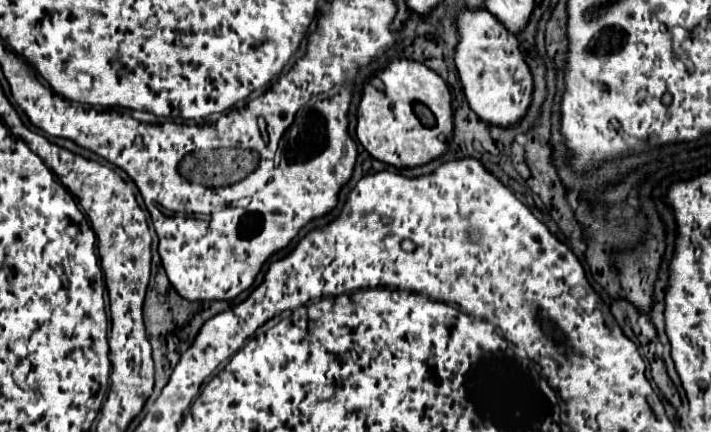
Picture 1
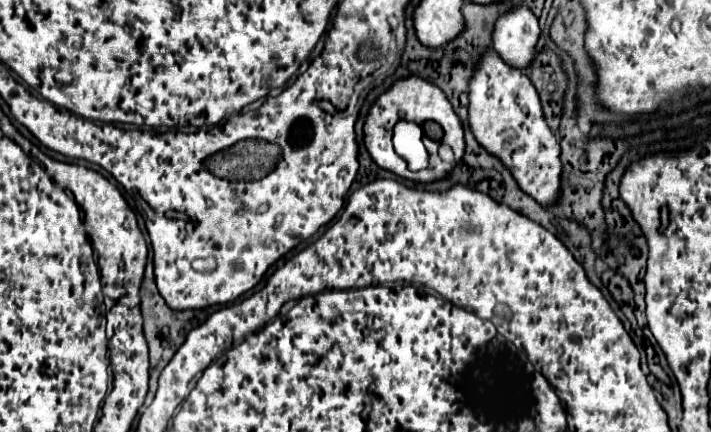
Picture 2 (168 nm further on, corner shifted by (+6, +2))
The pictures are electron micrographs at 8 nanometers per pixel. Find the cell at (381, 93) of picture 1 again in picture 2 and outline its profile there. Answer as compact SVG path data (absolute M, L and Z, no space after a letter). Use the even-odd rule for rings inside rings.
M406 77L406 79L400 79L396 81L386 93L382 93L378 97L378 101L372 105L370 113L368 113L368 119L364 123L364 145L368 149L368 153L372 155L372 159L382 167L382 169L388 169L392 171L394 175L402 177L402 179L410 179L410 181L416 181L416 183L434 183L434 181L442 181L448 177L448 173L456 167L456 163L462 159L462 155L465 152L465 140L463 126L458 119L458 115L454 113L452 105L446 95L442 93L440 87L436 87L434 83L428 83L420 77ZM398 119L406 119L406 121L416 121L416 123L426 123L426 121L436 121L440 124L444 131L443 142L449 145L454 153L454 163L444 163L440 157L438 157L438 143L434 143L432 139L424 137L424 145L428 149L428 155L430 155L430 169L424 169L424 171L418 171L418 173L412 173L406 165L406 161L402 157L396 155L394 151L394 145L392 145L392 129L396 125Z

